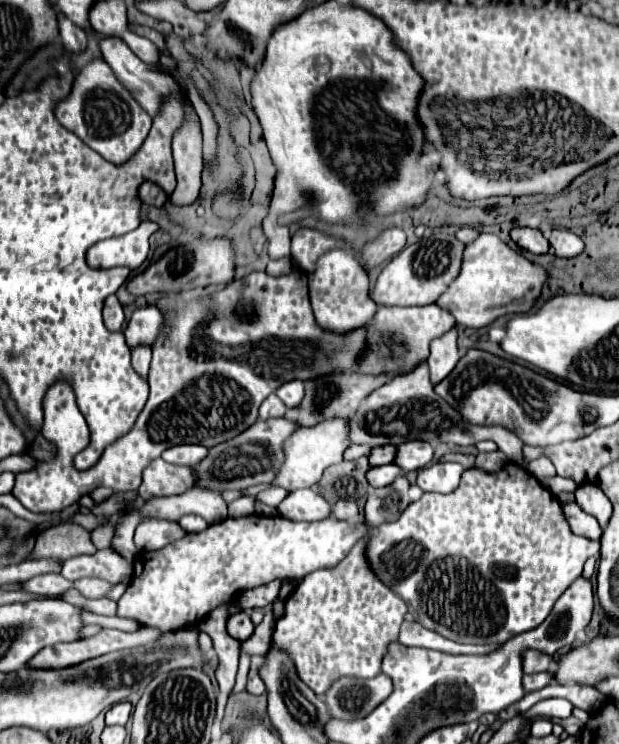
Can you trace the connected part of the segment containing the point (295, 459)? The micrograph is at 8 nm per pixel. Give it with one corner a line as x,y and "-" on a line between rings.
331,419
331,421
323,421
315,427
303,427
297,429
291,437
287,437
287,441
283,443
283,469
279,469
279,473
275,475
275,479
271,481
273,487
283,487
287,491
295,491
301,487
313,487
323,471
335,463
343,461
343,451
349,447
347,441
347,433
349,433
349,419

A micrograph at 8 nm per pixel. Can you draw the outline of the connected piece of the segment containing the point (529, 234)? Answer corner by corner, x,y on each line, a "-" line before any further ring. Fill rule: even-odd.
525,227
525,229
513,229
511,231
511,239
521,247
521,249
525,249
525,251
529,251
529,253
533,253
533,255
545,255
547,251
549,251
549,243
547,243
547,239
541,235
541,231
539,229
529,229
529,227

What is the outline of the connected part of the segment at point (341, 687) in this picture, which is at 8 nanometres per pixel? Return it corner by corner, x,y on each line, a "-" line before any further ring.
383,673
368,681
343,677
331,685
325,701
335,719
361,719
383,703
392,691
392,681

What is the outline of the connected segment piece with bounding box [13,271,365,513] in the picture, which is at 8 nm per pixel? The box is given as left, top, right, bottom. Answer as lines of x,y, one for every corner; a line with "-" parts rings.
299,271
283,277
251,273
243,279
223,283
211,293
191,299
183,299
181,293
163,297
157,301
157,307
163,313
163,327
157,335
157,341
153,343
153,361
149,369
151,393
133,429
127,435
119,437
115,443
111,443
103,451
97,465
87,471
77,471
73,467
73,459
79,451
83,451
83,447
89,445
89,427
85,423
85,417
77,409
71,387
63,381
55,383
43,399
44,422
41,433
55,444
57,455
49,461
39,461
37,467
31,471
15,475
13,495
23,503
25,509
33,513
59,513
97,487
135,491
141,485
141,471
147,467
149,461
161,457
165,449
181,443
199,443
205,447
213,447
221,441
233,439
235,435
243,433
247,427
253,425
259,405
267,395
275,393
279,385
291,379
305,381
325,373
351,371
355,367
355,359
365,347
365,327
347,333
347,337
325,333
317,327
307,297
307,275

